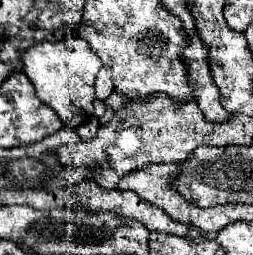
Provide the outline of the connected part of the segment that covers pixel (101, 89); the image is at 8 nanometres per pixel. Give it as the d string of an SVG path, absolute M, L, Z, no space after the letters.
M103 66L95 78L95 94L99 100L105 100L113 92L113 82L111 82L111 70Z

